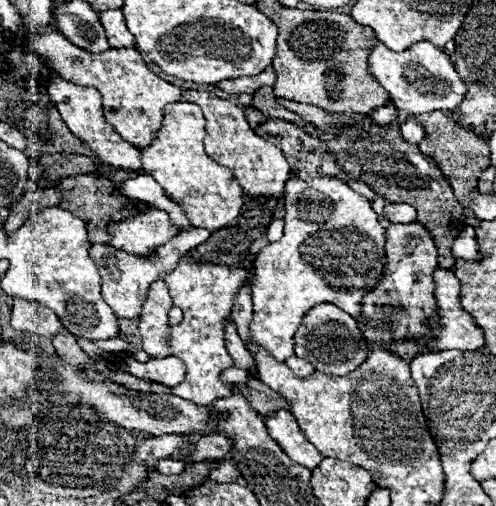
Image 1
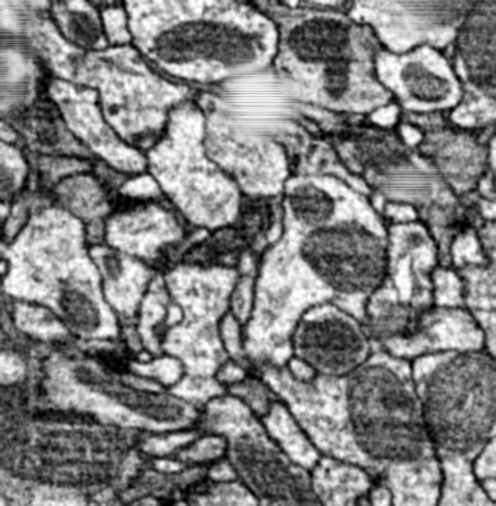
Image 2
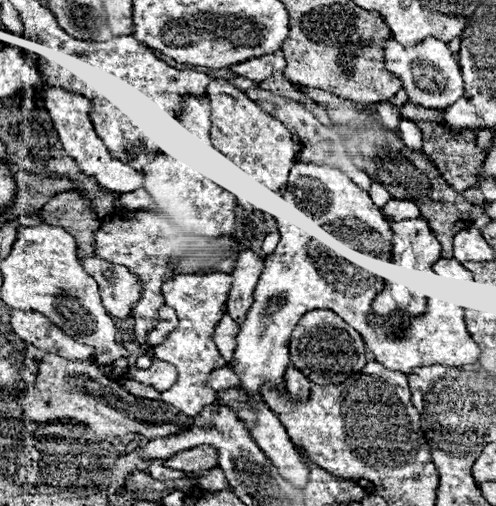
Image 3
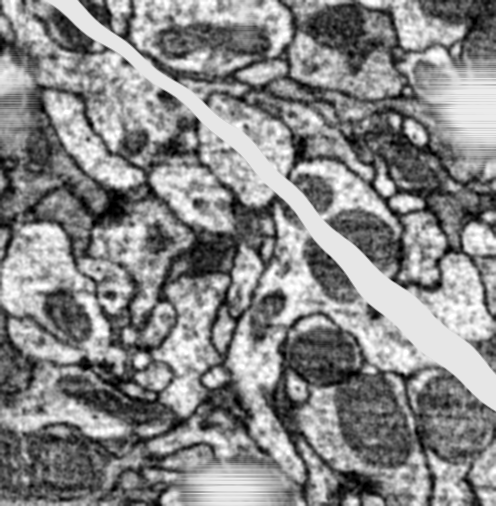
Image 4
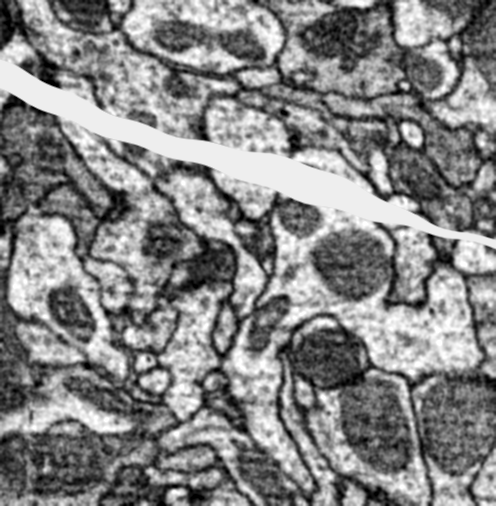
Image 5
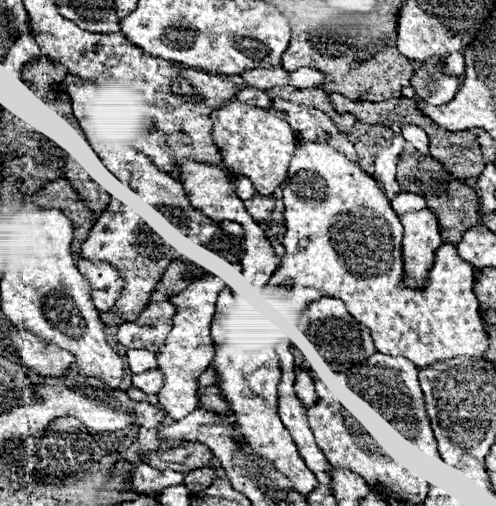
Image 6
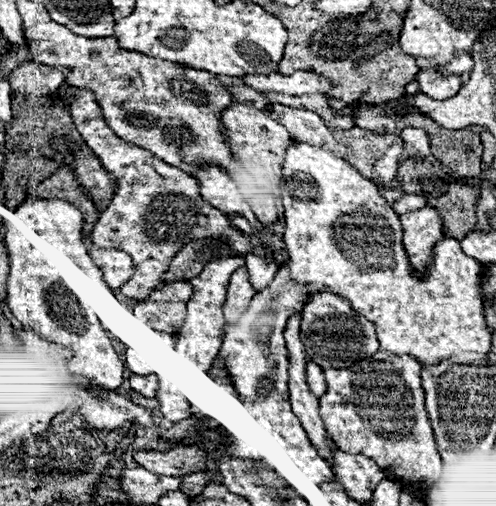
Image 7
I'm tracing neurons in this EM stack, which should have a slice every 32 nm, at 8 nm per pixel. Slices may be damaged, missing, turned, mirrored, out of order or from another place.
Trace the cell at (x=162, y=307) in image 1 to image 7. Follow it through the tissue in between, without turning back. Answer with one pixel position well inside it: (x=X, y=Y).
(x=158, y=212)

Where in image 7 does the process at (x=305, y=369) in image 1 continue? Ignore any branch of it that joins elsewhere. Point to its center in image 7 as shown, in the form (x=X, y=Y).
(x=316, y=379)

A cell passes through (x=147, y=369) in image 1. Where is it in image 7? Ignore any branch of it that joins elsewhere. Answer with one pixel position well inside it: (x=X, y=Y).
(x=146, y=384)

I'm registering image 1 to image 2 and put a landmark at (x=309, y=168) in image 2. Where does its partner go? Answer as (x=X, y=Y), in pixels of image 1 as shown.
(x=309, y=168)

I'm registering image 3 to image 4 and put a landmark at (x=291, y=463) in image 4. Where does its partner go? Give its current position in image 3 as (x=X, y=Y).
(x=290, y=470)

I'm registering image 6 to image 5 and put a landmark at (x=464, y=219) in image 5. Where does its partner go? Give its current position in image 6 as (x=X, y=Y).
(x=468, y=215)

